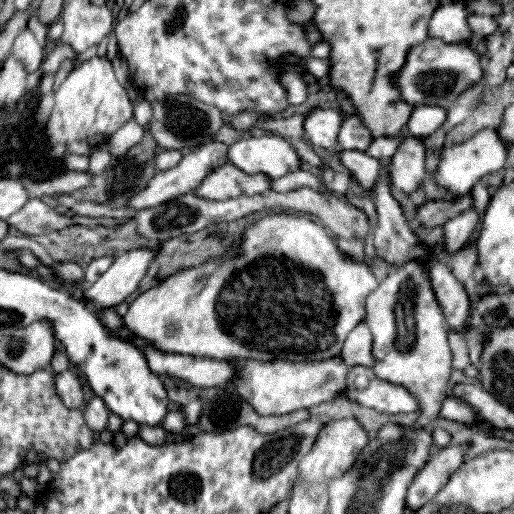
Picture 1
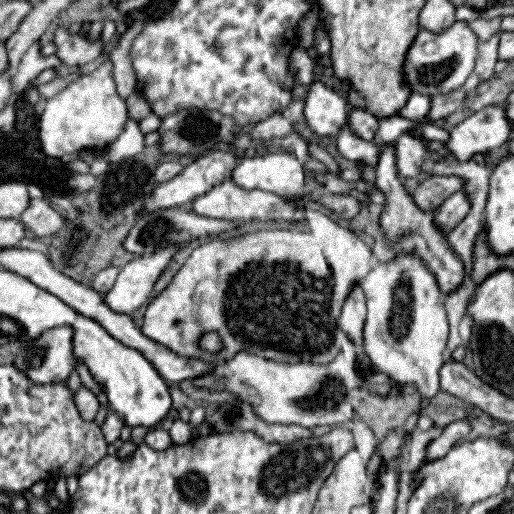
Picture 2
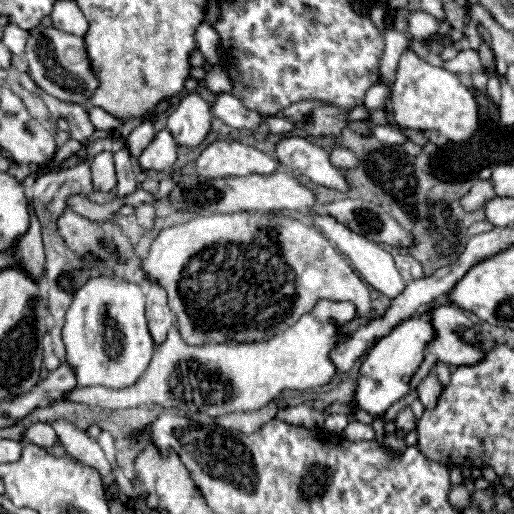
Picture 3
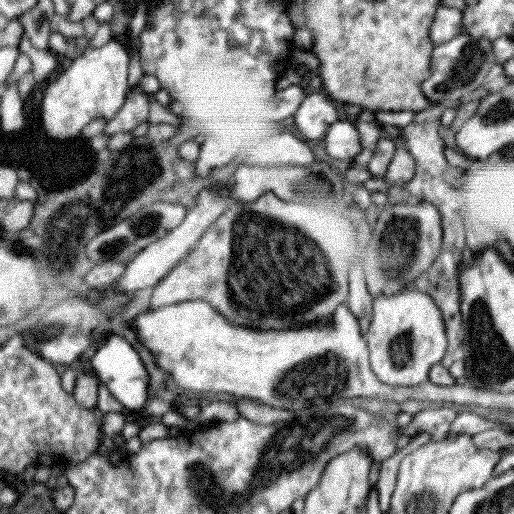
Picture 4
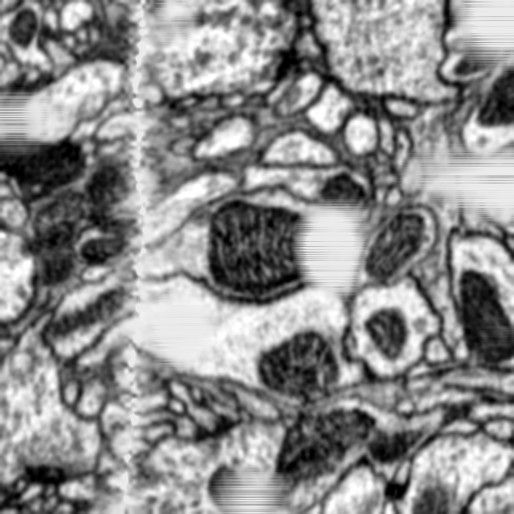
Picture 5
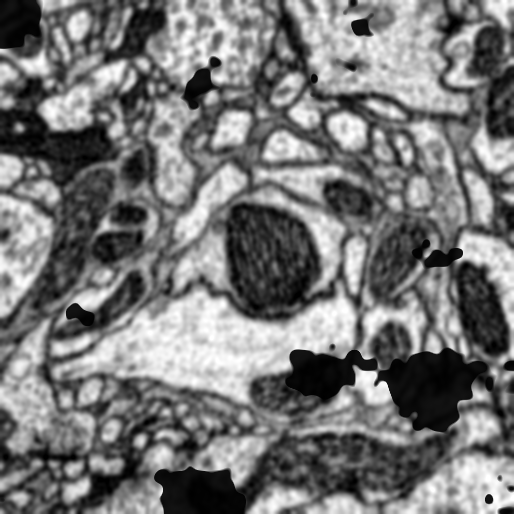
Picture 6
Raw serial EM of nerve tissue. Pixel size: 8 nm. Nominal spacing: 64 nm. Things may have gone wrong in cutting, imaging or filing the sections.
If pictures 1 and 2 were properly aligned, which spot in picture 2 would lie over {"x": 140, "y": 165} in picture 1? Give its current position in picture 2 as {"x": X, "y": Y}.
{"x": 134, "y": 177}

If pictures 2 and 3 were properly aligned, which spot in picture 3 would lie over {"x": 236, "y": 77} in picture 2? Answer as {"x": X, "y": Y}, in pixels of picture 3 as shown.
{"x": 282, "y": 70}

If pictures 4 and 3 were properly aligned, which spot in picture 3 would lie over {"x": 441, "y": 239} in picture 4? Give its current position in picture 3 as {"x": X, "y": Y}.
{"x": 67, "y": 242}

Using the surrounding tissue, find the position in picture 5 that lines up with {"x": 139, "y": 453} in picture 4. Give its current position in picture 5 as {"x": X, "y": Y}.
{"x": 144, "y": 450}

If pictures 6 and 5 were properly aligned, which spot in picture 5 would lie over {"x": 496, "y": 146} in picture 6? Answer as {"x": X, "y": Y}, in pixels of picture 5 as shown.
{"x": 487, "y": 131}

